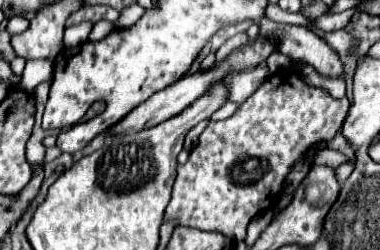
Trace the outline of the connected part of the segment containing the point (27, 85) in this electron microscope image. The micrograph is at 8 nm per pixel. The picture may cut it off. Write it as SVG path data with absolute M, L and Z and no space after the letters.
M27 61L19 87L31 93L39 83L51 79L53 79L53 61Z

